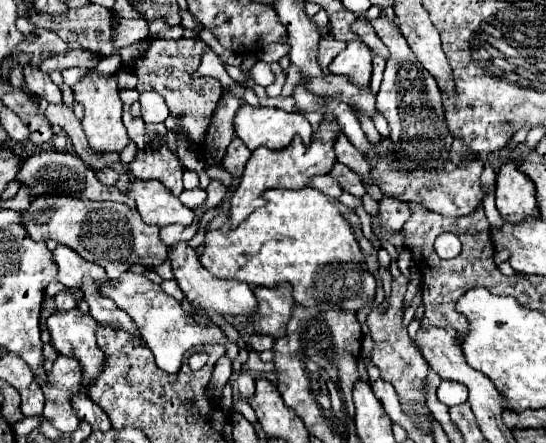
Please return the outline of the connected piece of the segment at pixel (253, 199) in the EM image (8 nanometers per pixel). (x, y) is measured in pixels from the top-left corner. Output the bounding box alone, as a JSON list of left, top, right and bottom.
[230,117,340,229]

